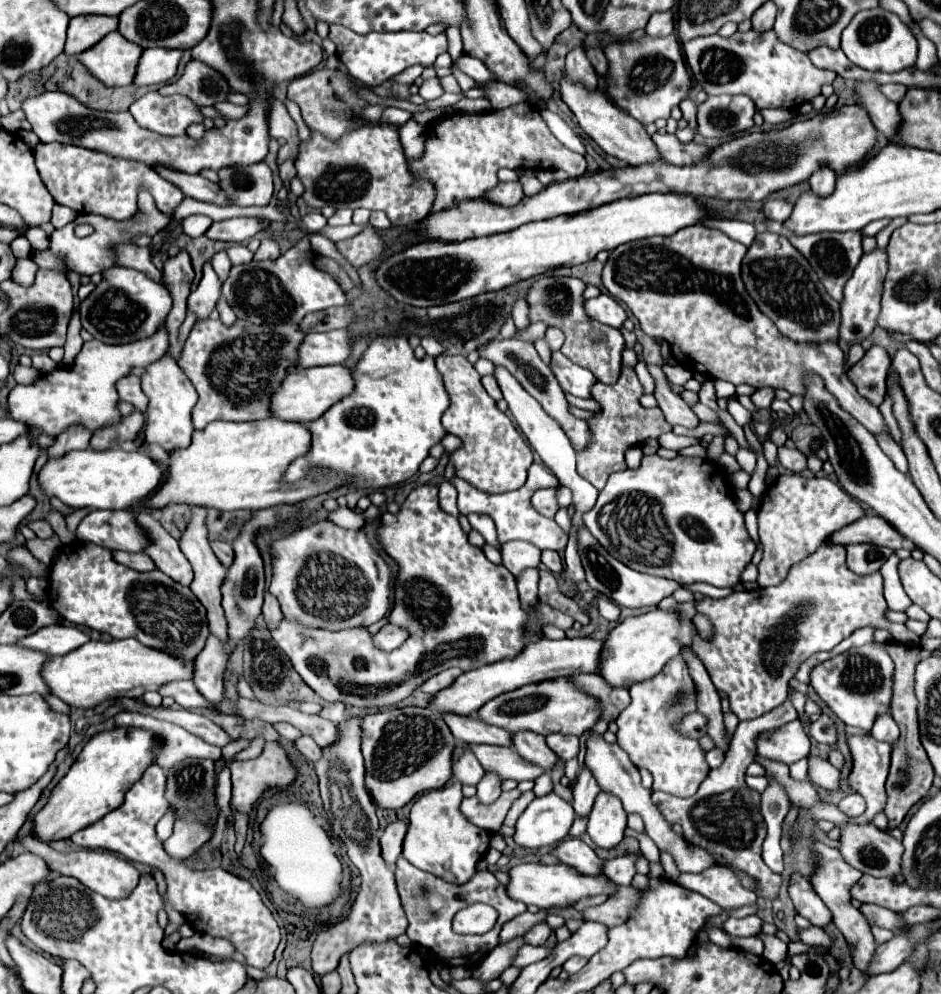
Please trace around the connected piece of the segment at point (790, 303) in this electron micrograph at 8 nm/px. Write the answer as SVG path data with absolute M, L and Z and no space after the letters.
M758 233L754 237L754 243L750 245L744 261L742 261L742 279L750 293L750 297L756 301L760 311L768 315L780 333L790 337L792 341L800 343L838 343L840 339L840 305L826 293L822 281L818 279L816 271L810 267L808 259L782 235L776 233Z

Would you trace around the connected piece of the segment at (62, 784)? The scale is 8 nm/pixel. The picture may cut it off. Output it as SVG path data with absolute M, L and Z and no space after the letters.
M112 729L94 735L70 767L70 771L52 789L48 803L36 813L32 837L42 841L70 839L82 827L102 819L106 813L122 805L126 791L154 763L158 741L150 731L142 729Z

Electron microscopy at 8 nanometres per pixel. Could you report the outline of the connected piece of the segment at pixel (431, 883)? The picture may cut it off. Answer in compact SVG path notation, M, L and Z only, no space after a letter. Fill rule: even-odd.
M398 859L398 863L396 863L396 887L398 887L402 907L406 911L408 923L410 923L408 925L410 941L428 949L442 963L448 961L450 967L452 965L474 965L474 963L478 963L488 951L492 951L498 945L498 933L500 933L502 925L526 911L524 903L516 903L516 901L508 899L506 887L502 883L498 883L498 879L490 871L480 871L468 883L454 885L454 883L446 883L446 881L434 877L432 873L420 871L412 863L408 863L406 859ZM478 901L488 903L498 911L496 925L484 935L456 935L450 927L454 913L460 911L462 907L468 907L470 903L478 903Z

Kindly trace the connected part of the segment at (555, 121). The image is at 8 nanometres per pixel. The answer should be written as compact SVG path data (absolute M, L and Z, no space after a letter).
M542 111L542 117L544 117L544 121L548 123L552 135L554 135L564 147L568 147L570 151L576 151L576 153L580 153L580 155L586 155L586 149L584 149L580 137L564 123L562 117L558 117L558 115L552 113L552 111Z

